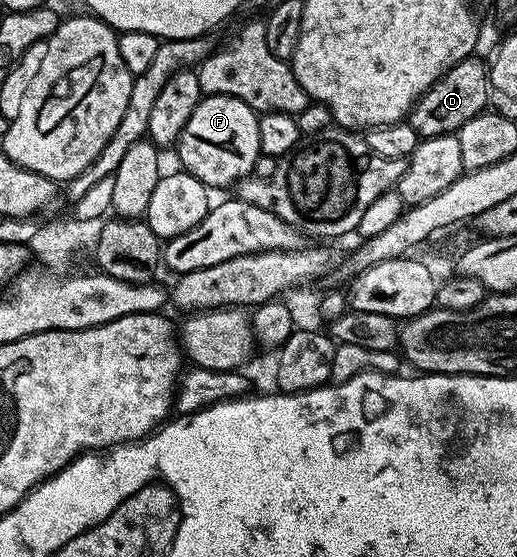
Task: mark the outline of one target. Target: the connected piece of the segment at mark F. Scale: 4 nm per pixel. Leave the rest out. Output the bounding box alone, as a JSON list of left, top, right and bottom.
[176,94,263,188]

